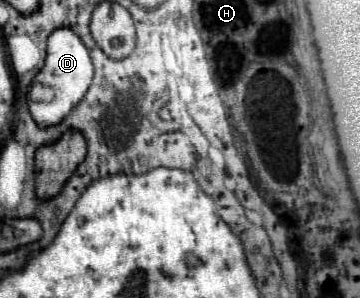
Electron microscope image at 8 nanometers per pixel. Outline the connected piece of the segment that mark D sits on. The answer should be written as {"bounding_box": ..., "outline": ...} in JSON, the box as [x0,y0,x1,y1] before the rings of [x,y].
{"bounding_box":[29,28,93,126],"outline":[[[71,28],[53,30],[49,40],[47,40],[45,66],[39,70],[37,80],[43,82],[43,84],[49,84],[55,90],[55,98],[51,102],[33,102],[33,100],[29,100],[29,112],[35,118],[35,122],[39,126],[59,124],[69,114],[69,110],[75,108],[81,102],[81,98],[89,90],[91,78],[93,78],[93,64],[91,64],[91,58],[89,58],[89,50],[85,48],[79,34],[73,32]]]}

